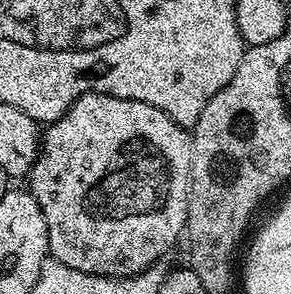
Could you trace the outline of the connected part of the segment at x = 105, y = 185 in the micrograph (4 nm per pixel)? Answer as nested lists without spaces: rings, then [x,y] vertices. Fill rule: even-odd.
[[[87,93],[65,111],[57,121],[51,122],[43,130],[40,157],[34,163],[32,172],[26,178],[27,188],[34,195],[38,207],[42,207],[42,215],[46,215],[48,228],[48,252],[51,260],[66,263],[74,271],[82,271],[99,277],[133,277],[136,273],[144,273],[157,264],[156,260],[175,243],[181,240],[188,224],[188,204],[192,190],[192,139],[185,126],[174,123],[166,111],[158,111],[158,107],[150,107],[150,103],[142,103],[134,99],[118,99],[105,93]]]

